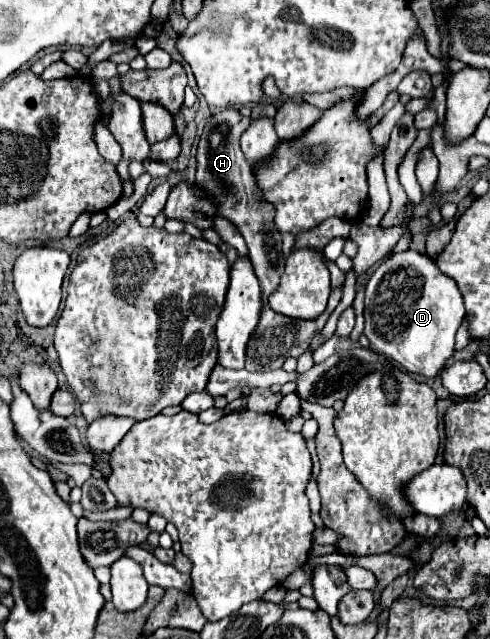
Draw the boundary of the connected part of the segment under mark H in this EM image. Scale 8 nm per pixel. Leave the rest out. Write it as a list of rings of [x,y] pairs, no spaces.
[[[223,109],[209,117],[197,145],[197,185],[219,201],[219,215],[229,219],[245,237],[249,259],[263,289],[263,303],[267,303],[267,297],[279,285],[285,259],[281,253],[281,235],[273,225],[275,209],[263,199],[259,187],[255,185],[253,171],[249,169],[247,159],[239,149],[239,137],[249,127],[249,123],[251,119],[243,117],[237,109]]]

